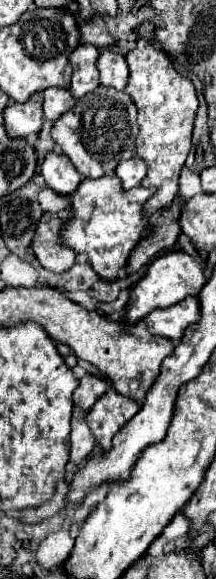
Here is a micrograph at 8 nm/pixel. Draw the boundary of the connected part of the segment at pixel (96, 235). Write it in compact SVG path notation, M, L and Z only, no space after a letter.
M102 176L98 180L84 180L72 200L72 220L62 228L62 244L70 246L78 254L86 254L94 272L106 280L114 282L122 268L126 268L130 252L136 244L150 234L148 220L142 214L144 202L152 196L152 188L124 190L118 176Z

